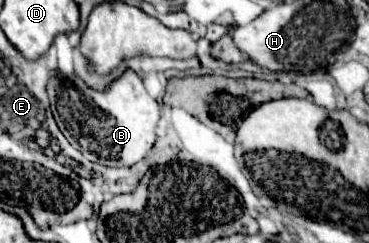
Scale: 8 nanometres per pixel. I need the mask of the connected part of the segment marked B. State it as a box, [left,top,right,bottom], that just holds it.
[48,70,160,168]

